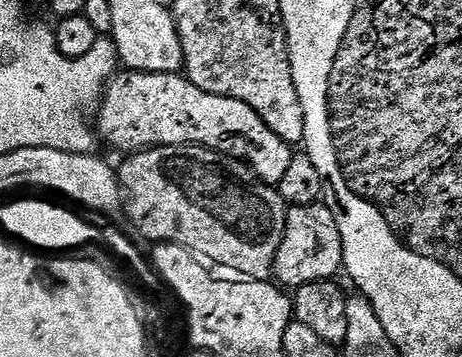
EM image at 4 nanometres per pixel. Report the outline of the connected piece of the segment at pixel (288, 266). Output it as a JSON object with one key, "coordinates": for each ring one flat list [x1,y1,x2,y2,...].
{"coordinates":[[325,203,292,206,285,214,285,230,275,255,273,277,282,286,295,291,307,283,336,278,344,264,343,239,339,235,336,212,332,208,329,210]]}

